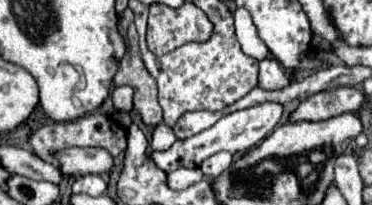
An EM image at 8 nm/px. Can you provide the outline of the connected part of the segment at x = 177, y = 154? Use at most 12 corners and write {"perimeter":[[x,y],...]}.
{"perimeter":[[281,104],[223,116],[167,150],[159,170],[197,168],[221,150],[245,154],[279,124]]}

